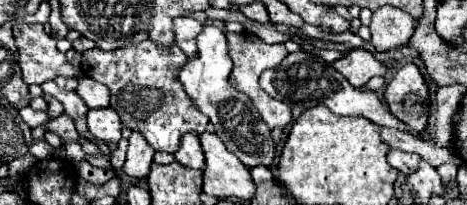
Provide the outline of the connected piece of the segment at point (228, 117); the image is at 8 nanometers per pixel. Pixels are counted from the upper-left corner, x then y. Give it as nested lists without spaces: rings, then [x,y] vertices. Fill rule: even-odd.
[[[204,26],[202,32],[196,36],[196,46],[196,56],[180,68],[178,80],[182,82],[190,98],[196,102],[200,112],[204,112],[216,126],[216,134],[226,144],[226,148],[230,148],[230,152],[236,154],[244,166],[270,166],[274,160],[274,142],[270,138],[270,130],[266,128],[266,124],[262,124],[262,118],[254,110],[250,98],[232,88],[232,84],[228,82],[232,58],[228,54],[226,34],[216,26]]]

